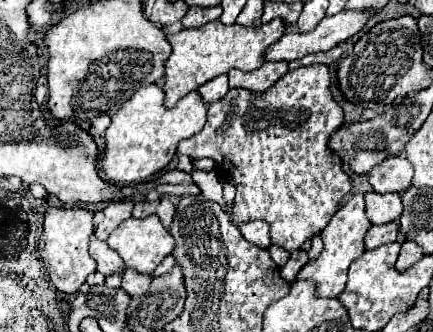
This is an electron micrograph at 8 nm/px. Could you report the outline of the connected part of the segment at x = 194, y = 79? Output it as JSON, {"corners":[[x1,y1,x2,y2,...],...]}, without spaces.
{"corners":[[212,20,200,28,180,30,178,34,168,34,166,40,172,46,172,54,166,60,164,72,164,106,172,108,182,96,192,90,198,90,208,80,226,74,232,68,242,72,254,72,264,64,264,52,270,44,274,44,284,34,284,22,272,20,258,28,242,28,240,24,226,26,220,20]]}

